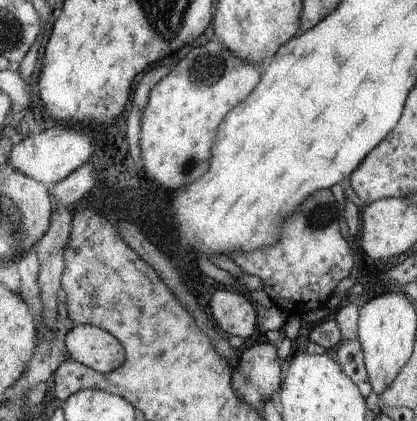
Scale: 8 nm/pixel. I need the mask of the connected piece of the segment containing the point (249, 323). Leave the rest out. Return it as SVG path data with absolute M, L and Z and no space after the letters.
M231 288L217 290L211 298L211 318L218 328L231 336L249 339L257 328L253 304Z

